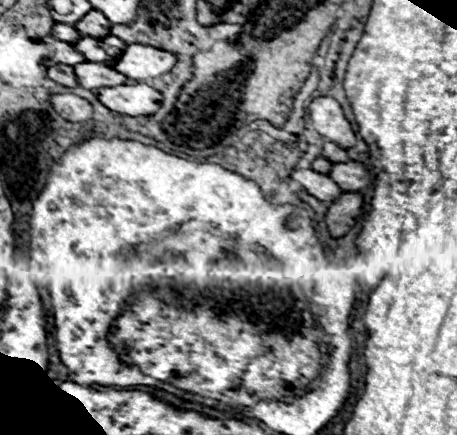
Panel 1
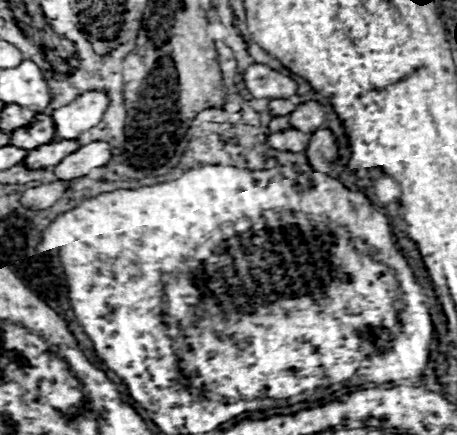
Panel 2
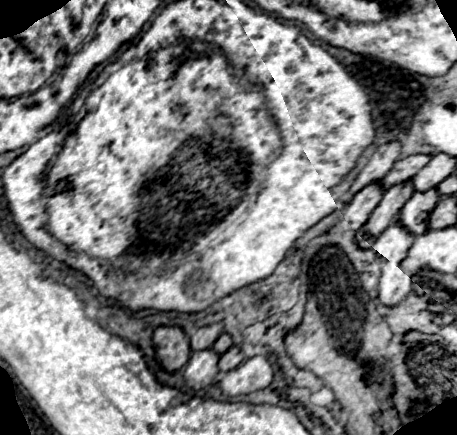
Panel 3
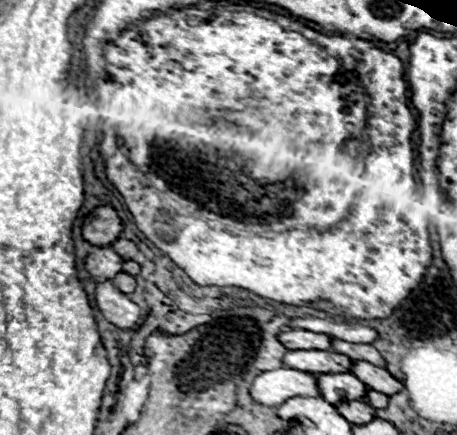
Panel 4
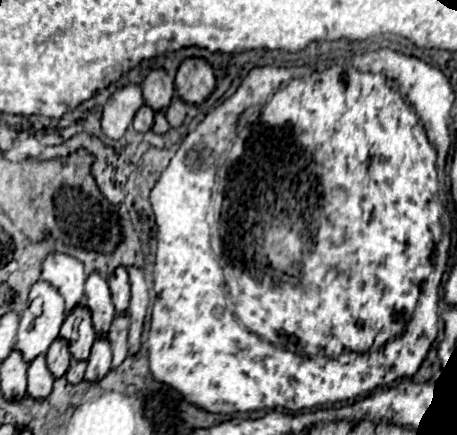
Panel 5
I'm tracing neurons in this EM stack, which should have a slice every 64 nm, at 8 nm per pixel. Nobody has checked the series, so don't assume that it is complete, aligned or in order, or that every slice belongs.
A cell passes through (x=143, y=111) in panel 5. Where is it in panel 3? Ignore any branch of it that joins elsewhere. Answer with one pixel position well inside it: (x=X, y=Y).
(x=232, y=357)

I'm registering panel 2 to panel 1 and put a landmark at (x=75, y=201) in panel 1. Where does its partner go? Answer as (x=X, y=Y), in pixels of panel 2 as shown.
(x=106, y=275)

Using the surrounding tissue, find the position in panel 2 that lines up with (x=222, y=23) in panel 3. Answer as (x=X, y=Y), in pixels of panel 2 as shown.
(x=160, y=402)

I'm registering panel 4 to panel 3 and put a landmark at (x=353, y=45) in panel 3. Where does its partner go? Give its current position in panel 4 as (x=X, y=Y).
(x=450, y=240)

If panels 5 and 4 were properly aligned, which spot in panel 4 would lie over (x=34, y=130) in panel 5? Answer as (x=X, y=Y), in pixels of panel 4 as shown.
(x=115, y=398)

